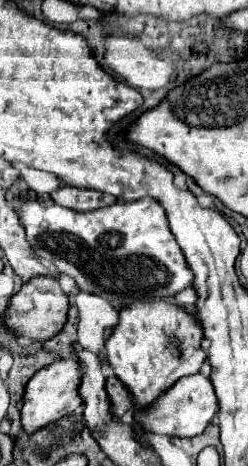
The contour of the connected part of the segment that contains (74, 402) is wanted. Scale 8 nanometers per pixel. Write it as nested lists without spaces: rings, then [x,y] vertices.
[[[57,359],[51,365],[39,369],[31,381],[27,383],[23,407],[21,407],[21,423],[27,433],[33,433],[37,429],[43,429],[55,421],[59,421],[65,415],[71,415],[79,405],[83,405],[83,399],[79,395],[81,385],[81,363],[79,359]]]

